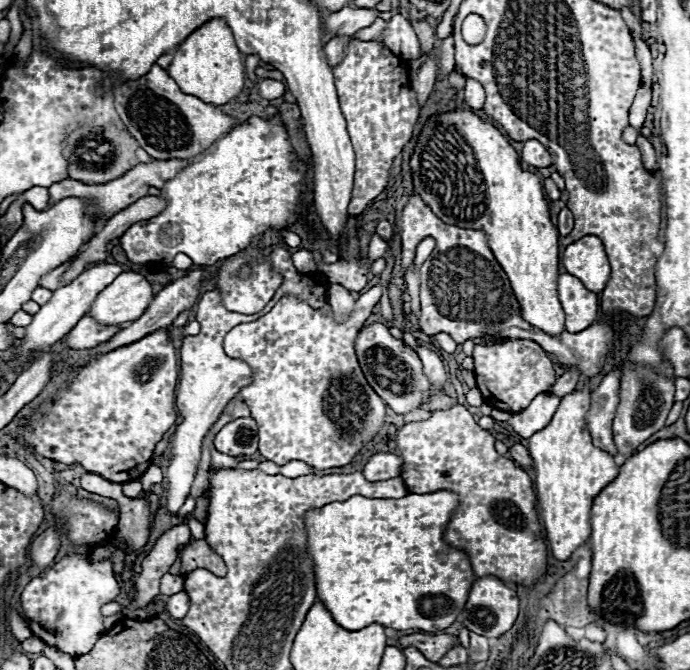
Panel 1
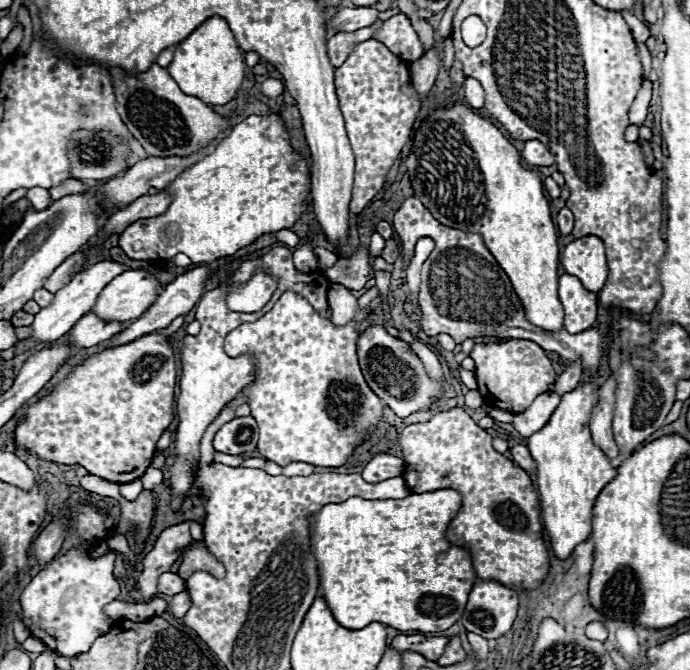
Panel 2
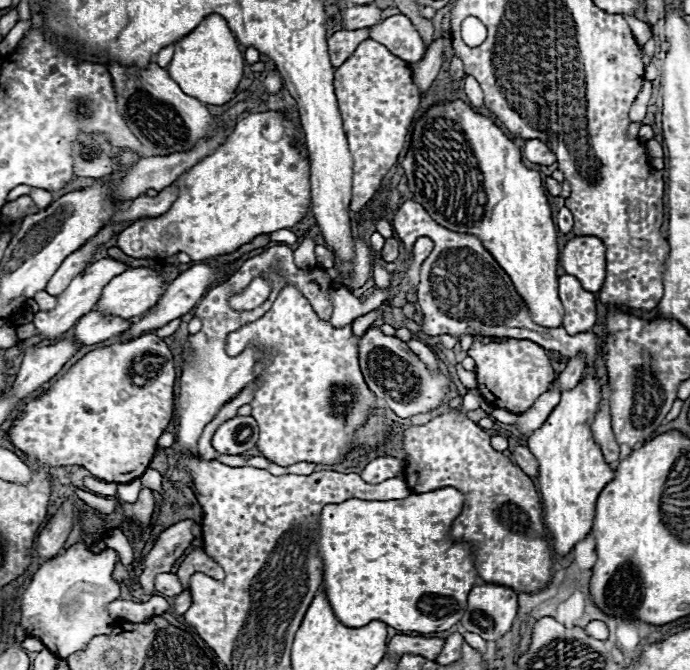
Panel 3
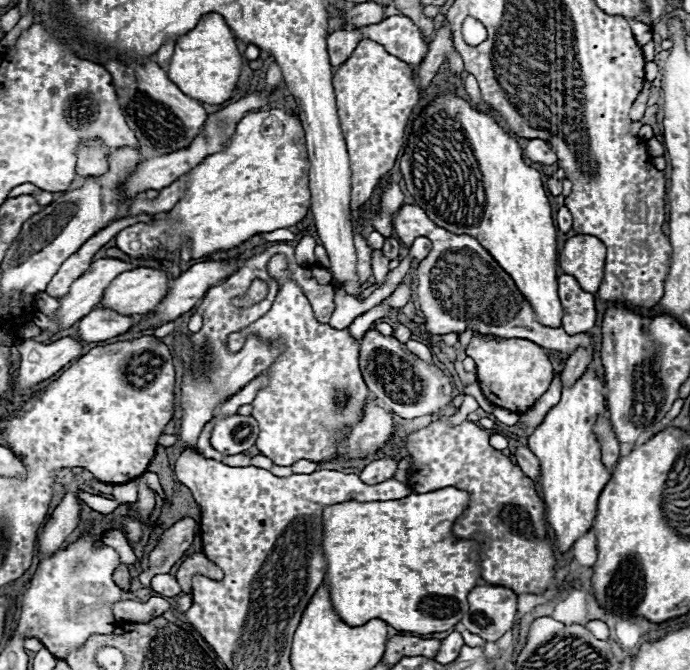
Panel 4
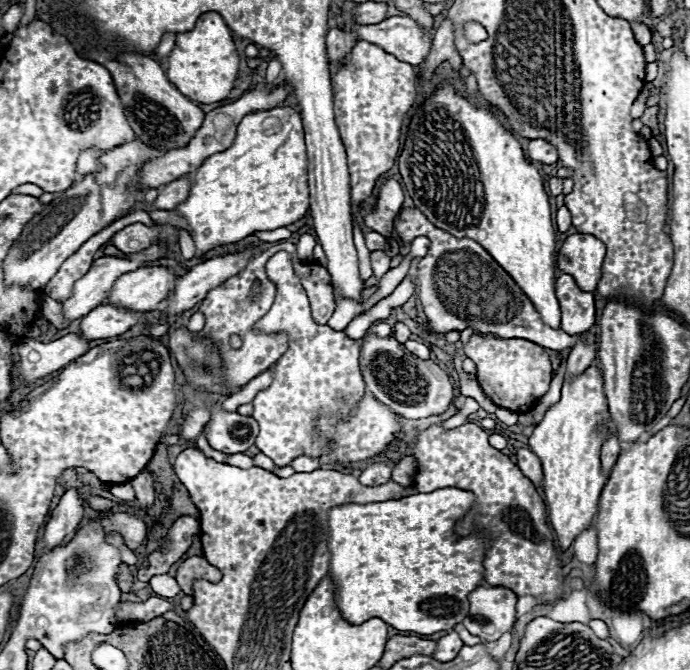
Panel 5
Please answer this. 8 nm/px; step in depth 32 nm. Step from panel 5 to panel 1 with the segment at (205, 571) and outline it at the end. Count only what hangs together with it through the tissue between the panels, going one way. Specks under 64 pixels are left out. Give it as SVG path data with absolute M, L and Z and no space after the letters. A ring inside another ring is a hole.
M204 538L186 544L180 550L180 558L182 558L182 576L186 576L186 572L192 572L194 568L206 568L216 576L226 576L224 560L208 546Z

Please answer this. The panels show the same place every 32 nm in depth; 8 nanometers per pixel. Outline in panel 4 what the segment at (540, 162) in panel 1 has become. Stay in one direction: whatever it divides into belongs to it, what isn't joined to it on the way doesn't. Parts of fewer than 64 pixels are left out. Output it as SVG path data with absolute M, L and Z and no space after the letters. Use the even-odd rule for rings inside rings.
M530 140L526 150L524 150L526 158L530 158L532 162L538 162L538 164L554 164L556 162L556 152L544 142L544 140Z

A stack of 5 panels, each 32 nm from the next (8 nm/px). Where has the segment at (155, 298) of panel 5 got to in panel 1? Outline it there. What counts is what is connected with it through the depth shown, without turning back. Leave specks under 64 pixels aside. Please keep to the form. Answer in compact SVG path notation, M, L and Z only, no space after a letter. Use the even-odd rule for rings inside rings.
M122 272L96 296L88 316L102 326L118 326L142 316L152 298L152 282L138 272Z

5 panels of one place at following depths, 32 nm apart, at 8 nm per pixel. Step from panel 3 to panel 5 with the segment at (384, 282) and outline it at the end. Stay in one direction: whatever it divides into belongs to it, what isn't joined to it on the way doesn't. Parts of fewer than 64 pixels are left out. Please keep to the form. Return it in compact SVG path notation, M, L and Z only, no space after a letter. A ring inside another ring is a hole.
M380 250L373 251L370 255L374 276L379 280L389 269L391 259Z

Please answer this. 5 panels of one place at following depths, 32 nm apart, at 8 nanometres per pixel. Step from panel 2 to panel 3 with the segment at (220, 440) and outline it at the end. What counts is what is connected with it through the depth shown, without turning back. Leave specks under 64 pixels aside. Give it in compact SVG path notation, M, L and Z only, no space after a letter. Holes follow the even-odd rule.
M234 416L226 420L214 434L212 446L220 454L244 454L258 442L258 424L252 416Z

